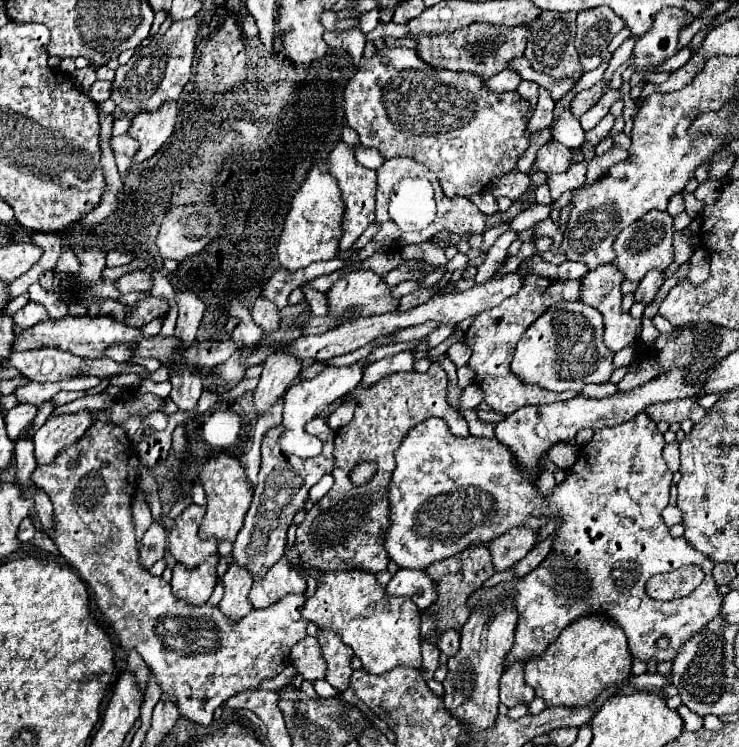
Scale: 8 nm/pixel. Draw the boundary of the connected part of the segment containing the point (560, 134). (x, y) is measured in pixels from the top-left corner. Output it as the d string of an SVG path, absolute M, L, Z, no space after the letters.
M569 107L555 117L555 123L553 123L553 139L557 139L559 143L567 145L569 149L575 149L575 147L581 147L583 145L585 131L581 129L579 119L571 113Z

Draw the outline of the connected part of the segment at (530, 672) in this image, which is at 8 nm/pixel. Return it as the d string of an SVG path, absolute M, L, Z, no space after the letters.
M583 615L575 619L571 625L567 625L567 629L561 631L559 639L547 647L543 657L539 655L527 661L525 683L535 689L537 697L541 697L547 703L547 707L557 707L557 705L581 707L581 705L589 705L607 685L615 685L623 681L623 677L631 673L631 665L633 665L633 657L629 653L627 637L623 629L615 621L603 615Z

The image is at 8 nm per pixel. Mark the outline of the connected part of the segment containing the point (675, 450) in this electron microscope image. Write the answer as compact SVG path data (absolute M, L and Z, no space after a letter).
M677 441L667 443L665 449L663 449L663 457L665 457L669 469L675 473L679 469L679 443Z

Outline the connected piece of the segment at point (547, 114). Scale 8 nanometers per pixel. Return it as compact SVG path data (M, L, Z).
M539 87L537 105L535 105L533 117L529 121L529 129L537 131L537 129L543 129L543 127L549 127L553 123L553 109L555 109L555 101L551 99L549 91L545 87Z

